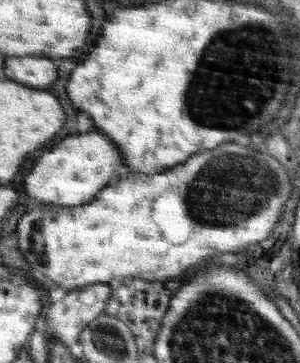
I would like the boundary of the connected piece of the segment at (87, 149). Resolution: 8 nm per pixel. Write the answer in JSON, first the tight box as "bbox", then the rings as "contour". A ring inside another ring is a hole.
{"bbox":[23,130,126,206],"contour":[[[97,130],[85,132],[87,136],[71,136],[53,150],[45,151],[35,159],[31,171],[23,177],[25,192],[40,206],[79,206],[91,202],[94,196],[109,186],[117,170],[126,168],[122,150],[105,134]]]}

